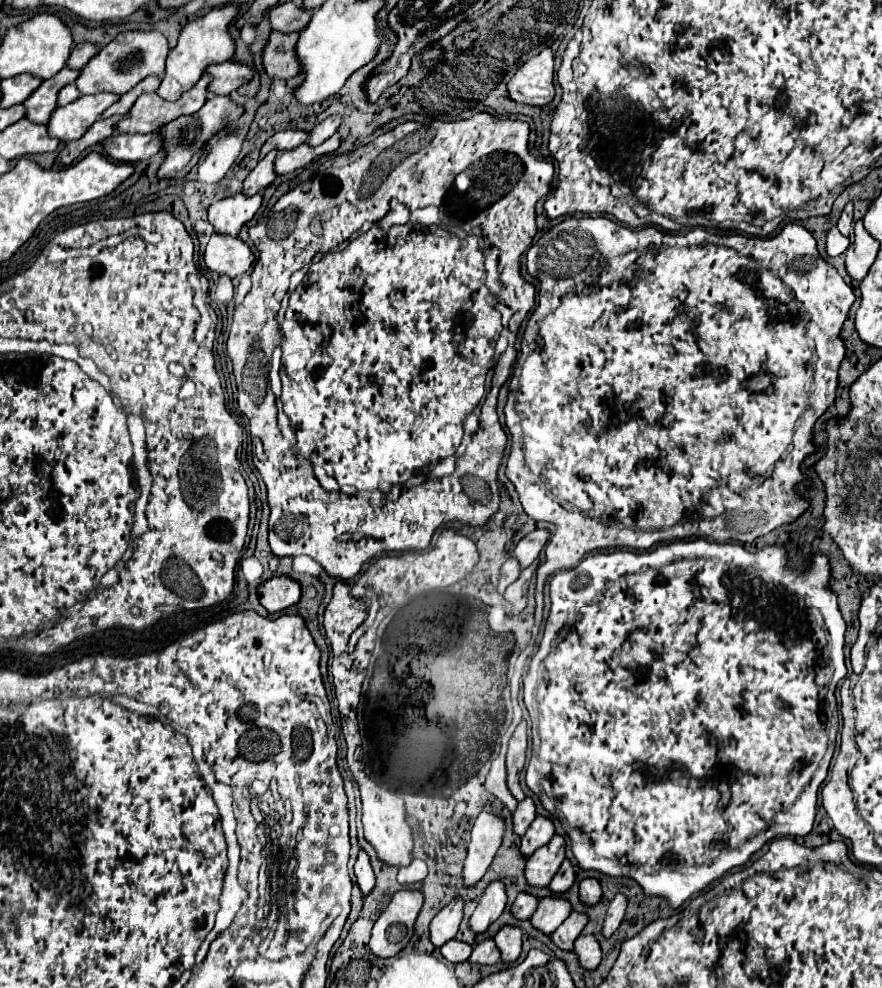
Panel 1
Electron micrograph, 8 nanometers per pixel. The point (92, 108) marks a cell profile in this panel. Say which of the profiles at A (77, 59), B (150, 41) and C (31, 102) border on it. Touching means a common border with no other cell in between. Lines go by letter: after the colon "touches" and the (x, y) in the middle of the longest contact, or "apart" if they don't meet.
A: apart
B: touches (101, 92)
C: touches (49, 114)

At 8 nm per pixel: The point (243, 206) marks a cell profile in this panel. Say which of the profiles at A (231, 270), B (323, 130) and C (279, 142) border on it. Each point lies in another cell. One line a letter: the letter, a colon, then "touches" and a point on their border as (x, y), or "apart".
A: touches (225, 234)
B: apart
C: apart

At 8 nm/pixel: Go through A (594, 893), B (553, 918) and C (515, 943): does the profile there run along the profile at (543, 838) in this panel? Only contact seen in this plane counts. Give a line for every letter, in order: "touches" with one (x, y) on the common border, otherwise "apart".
A: apart
B: apart
C: apart

